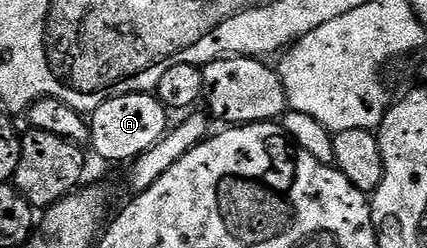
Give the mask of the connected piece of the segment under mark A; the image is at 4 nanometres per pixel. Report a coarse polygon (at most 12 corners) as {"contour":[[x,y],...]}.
{"contour":[[157,94],[117,95],[89,116],[89,146],[110,163],[161,141]]}

